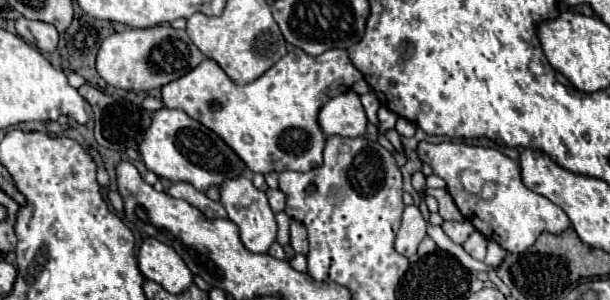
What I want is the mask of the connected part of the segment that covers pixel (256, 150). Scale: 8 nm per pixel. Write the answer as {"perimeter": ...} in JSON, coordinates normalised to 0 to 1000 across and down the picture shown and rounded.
{"perimeter":[[[493,160],[470,173],[454,213],[448,213],[431,253],[408,280],[385,280],[372,260],[372,247],[359,227],[356,207],[336,193],[323,227],[284,267],[264,293],[264,333],[270,360],[290,360],[326,400],[333,420],[349,433],[398,540],[415,580],[441,580],[441,573],[467,573],[487,567],[503,573],[526,547],[526,507],[533,480],[533,447],[520,413],[520,380],[530,347],[543,327],[575,300],[575,287],[592,260],[592,240],[569,200],[569,173],[546,160],[530,173],[526,187],[507,187]]]}

